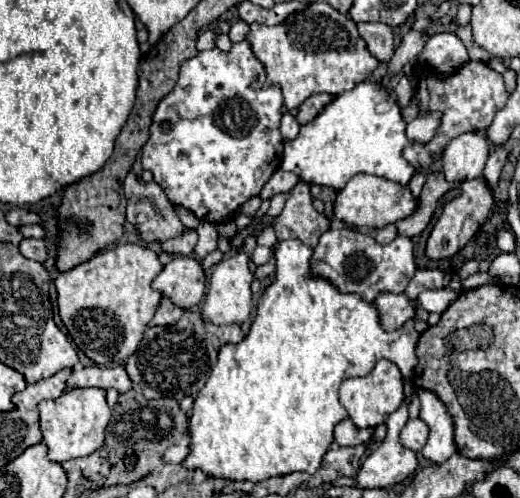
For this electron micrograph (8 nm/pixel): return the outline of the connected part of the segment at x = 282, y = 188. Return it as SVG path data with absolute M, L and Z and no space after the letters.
M278 168L278 170L272 174L272 178L266 182L266 186L262 188L260 198L262 198L262 200L270 200L270 198L274 198L276 194L288 192L296 182L298 182L298 176L296 176L296 174Z

